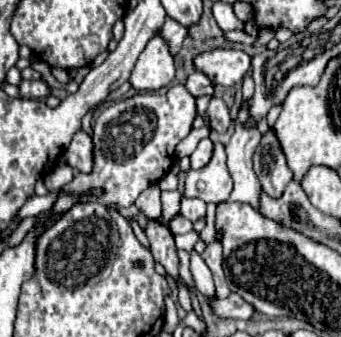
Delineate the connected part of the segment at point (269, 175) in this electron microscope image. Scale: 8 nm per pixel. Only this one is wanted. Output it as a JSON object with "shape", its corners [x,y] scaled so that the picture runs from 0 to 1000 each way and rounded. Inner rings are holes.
{"shape":[[[804,380],[768,398],[768,415],[745,451],[745,504],[774,570],[786,570],[798,588],[815,588],[833,570],[833,552],[862,522],[839,487],[839,463]]]}

